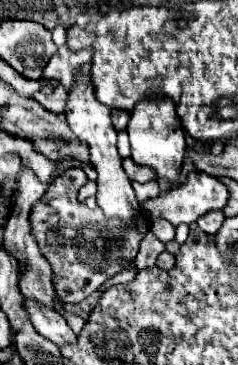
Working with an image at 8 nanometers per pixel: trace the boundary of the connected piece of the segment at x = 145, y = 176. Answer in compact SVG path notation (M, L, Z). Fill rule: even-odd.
M127 158L123 162L125 162L123 168L129 174L129 178L137 178L137 182L149 182L153 178L153 172L149 168L135 168L135 164L133 164L131 158ZM127 162L129 162L129 166L127 166Z

